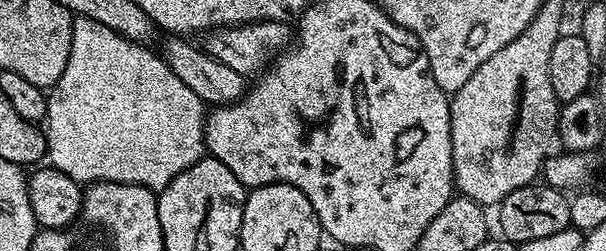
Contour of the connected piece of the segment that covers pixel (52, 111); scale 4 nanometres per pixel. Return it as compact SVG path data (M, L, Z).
M83 17L73 18L70 61L62 77L48 95L46 131L54 131L54 151L68 151L68 172L73 179L82 175L82 185L94 183L129 183L148 187L153 193L163 191L178 173L190 169L205 154L204 124L206 104L189 86L184 85L167 67L165 60L156 62L160 79L138 79L128 75L124 67L106 61L106 47L112 49L112 57L120 57L124 39L117 31L98 25Z

